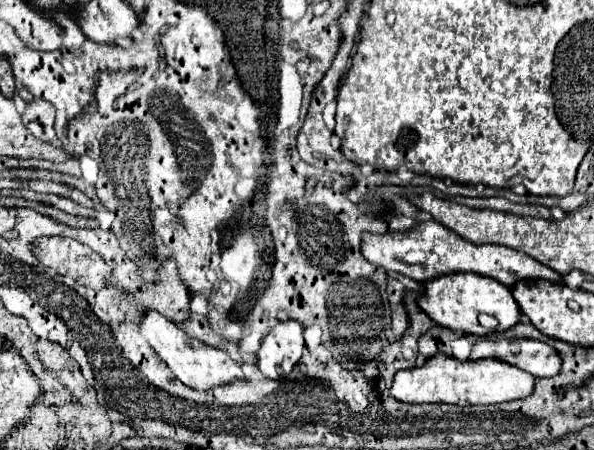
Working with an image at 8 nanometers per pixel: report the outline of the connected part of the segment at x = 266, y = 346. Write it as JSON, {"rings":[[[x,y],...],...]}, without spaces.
{"rings":[[[298,321],[278,323],[262,341],[258,351],[258,367],[268,379],[282,379],[300,361],[302,351],[302,325]]]}

